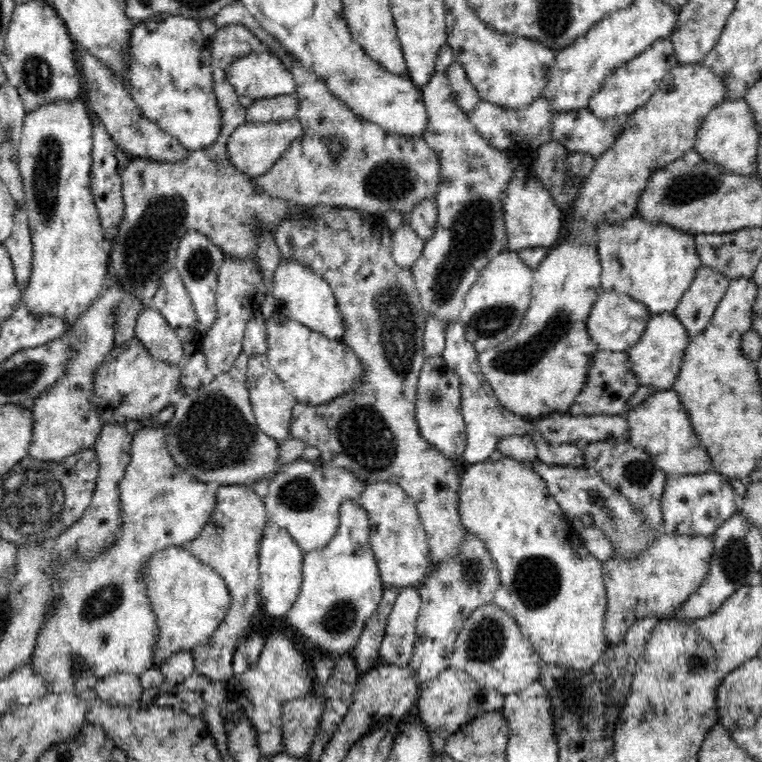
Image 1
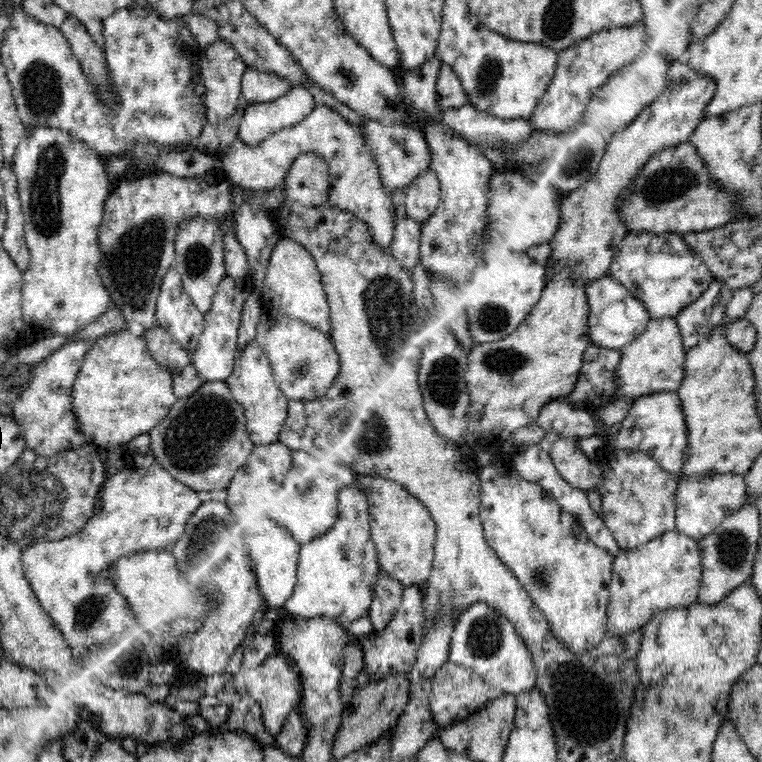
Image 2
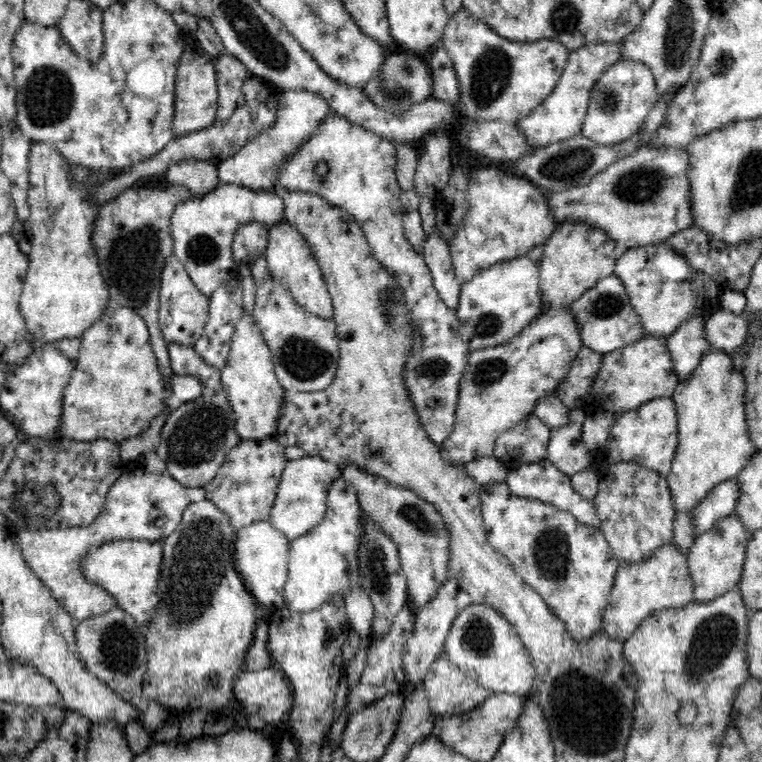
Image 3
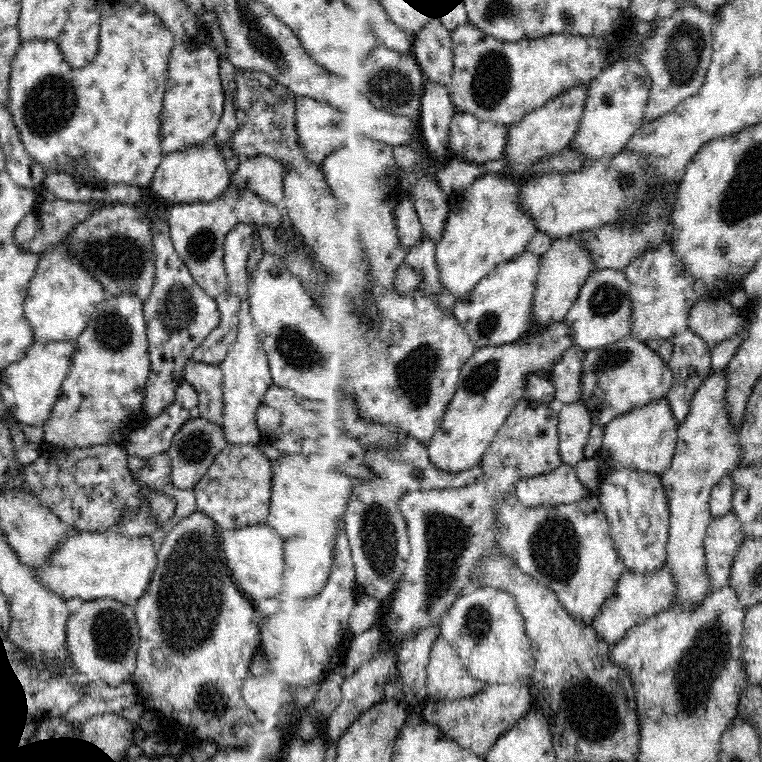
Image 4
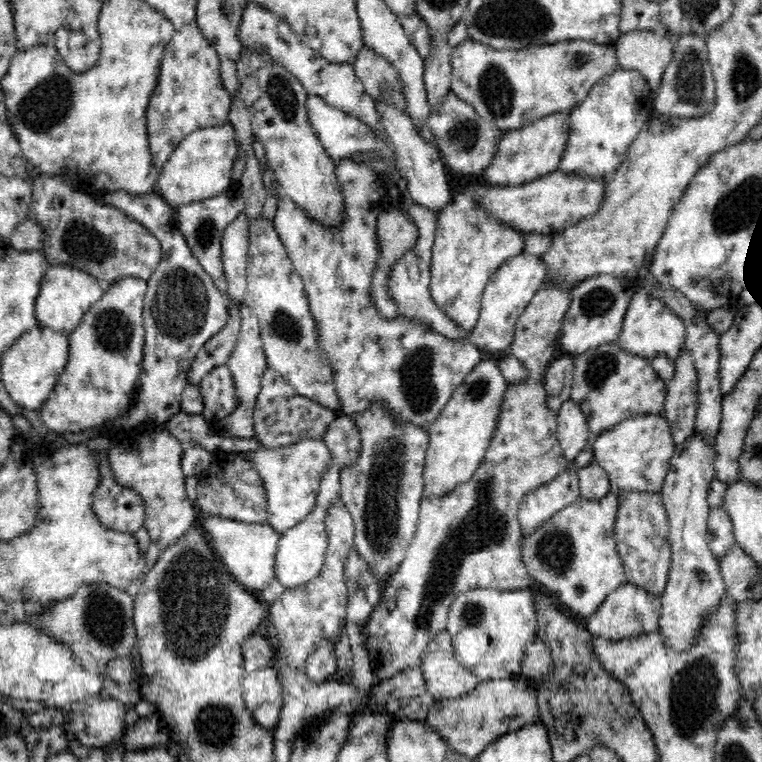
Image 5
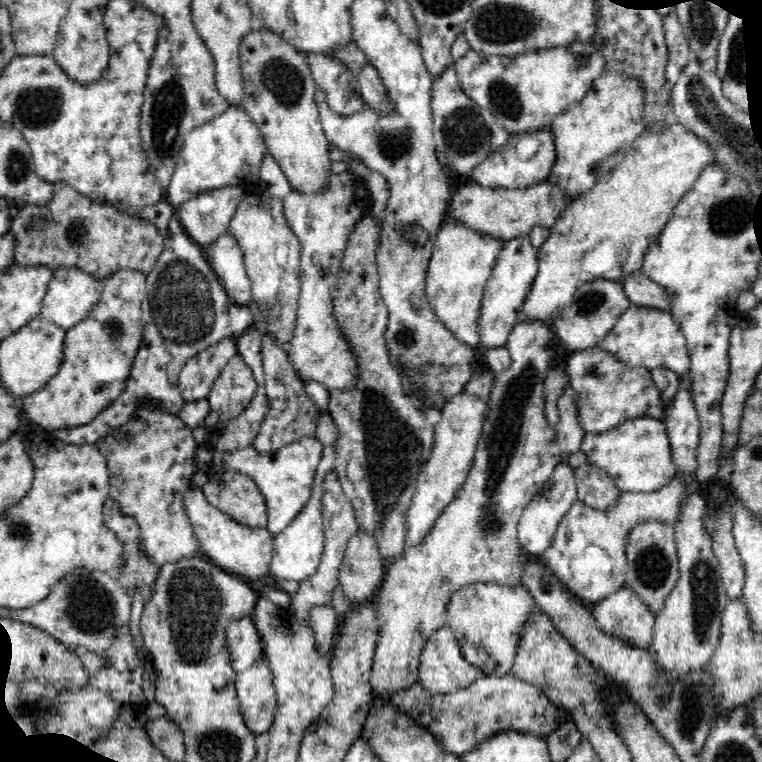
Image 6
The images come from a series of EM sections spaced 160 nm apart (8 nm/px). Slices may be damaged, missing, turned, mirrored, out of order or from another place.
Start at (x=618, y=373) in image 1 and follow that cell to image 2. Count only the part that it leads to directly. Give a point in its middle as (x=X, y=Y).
(x=597, y=388)

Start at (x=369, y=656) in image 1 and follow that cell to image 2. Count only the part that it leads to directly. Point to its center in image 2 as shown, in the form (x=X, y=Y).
(x=389, y=593)

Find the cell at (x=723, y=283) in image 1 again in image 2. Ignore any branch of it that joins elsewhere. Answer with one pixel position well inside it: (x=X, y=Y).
(x=706, y=312)

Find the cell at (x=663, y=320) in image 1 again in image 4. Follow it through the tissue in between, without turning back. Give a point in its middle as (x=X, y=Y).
(x=628, y=374)

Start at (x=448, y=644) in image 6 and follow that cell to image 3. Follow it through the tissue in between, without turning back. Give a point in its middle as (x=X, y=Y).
(x=450, y=692)

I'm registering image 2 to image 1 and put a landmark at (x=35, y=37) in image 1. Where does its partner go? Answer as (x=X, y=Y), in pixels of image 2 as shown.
(x=32, y=40)

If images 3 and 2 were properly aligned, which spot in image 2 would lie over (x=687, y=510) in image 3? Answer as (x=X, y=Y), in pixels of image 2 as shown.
(x=690, y=507)

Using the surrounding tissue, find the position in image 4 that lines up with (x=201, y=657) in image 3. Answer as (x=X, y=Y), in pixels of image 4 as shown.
(x=200, y=661)

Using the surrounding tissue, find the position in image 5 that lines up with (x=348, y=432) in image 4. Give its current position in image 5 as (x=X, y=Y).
(x=349, y=436)

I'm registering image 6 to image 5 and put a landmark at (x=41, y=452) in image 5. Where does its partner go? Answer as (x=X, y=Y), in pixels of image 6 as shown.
(x=41, y=452)

